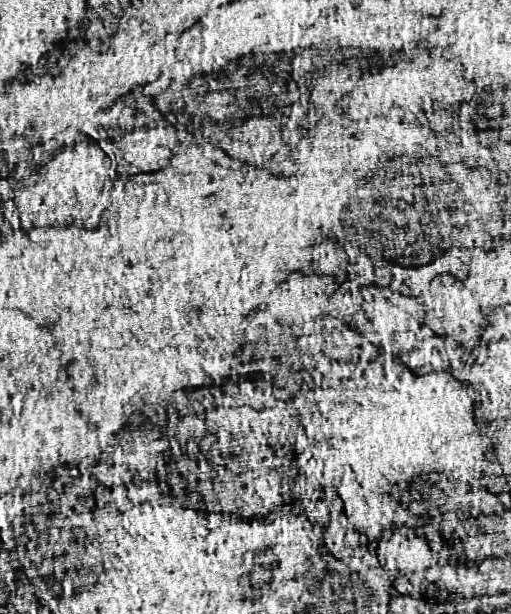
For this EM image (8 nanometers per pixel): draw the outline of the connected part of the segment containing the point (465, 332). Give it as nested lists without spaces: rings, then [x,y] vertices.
[[[448,276],[434,278],[430,282],[428,294],[422,300],[422,310],[424,310],[424,324],[430,326],[430,330],[434,330],[434,334],[438,334],[438,338],[442,338],[444,342],[450,342],[452,346],[460,346],[464,350],[474,350],[482,340],[484,316],[472,292],[464,284]]]

